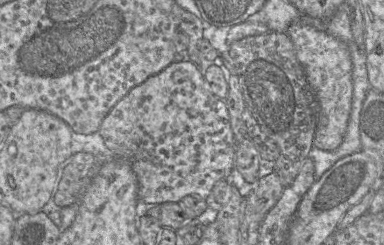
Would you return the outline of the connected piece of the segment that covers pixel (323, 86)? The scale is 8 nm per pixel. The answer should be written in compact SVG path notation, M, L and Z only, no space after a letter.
M300 22L293 23L286 32L320 105L313 146L325 151L335 150L345 137L351 113L353 64L350 44L340 41L321 29Z

